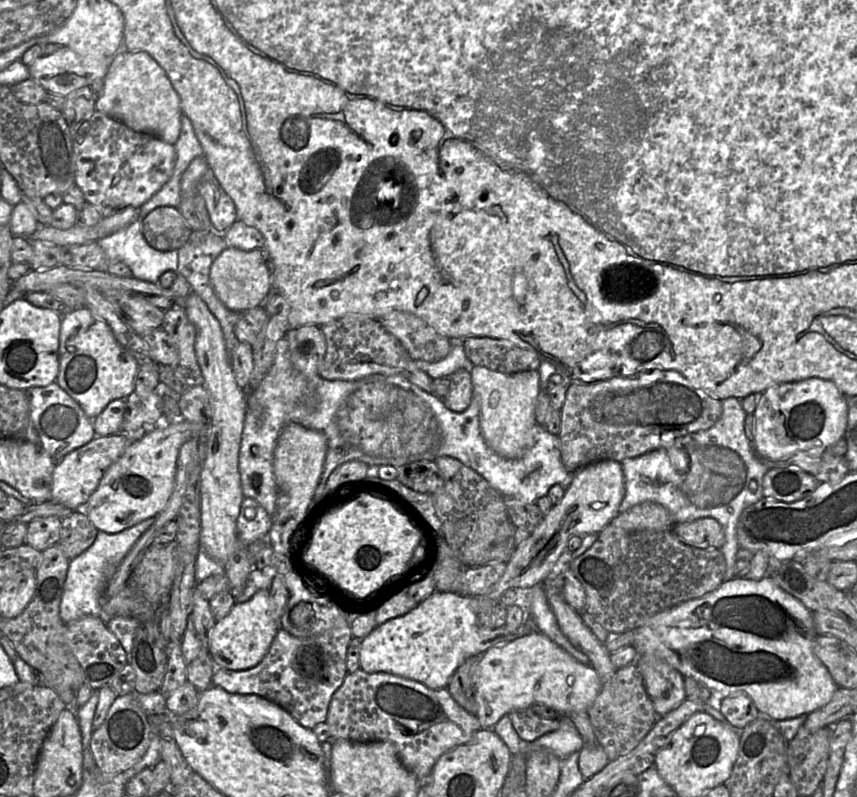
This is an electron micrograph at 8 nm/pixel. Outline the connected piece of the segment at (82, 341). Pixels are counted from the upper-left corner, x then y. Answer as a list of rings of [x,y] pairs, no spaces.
[[[87,307],[62,315],[59,339],[59,373],[55,380],[95,419],[115,399],[126,399],[134,390],[139,361],[117,341],[108,324]]]

